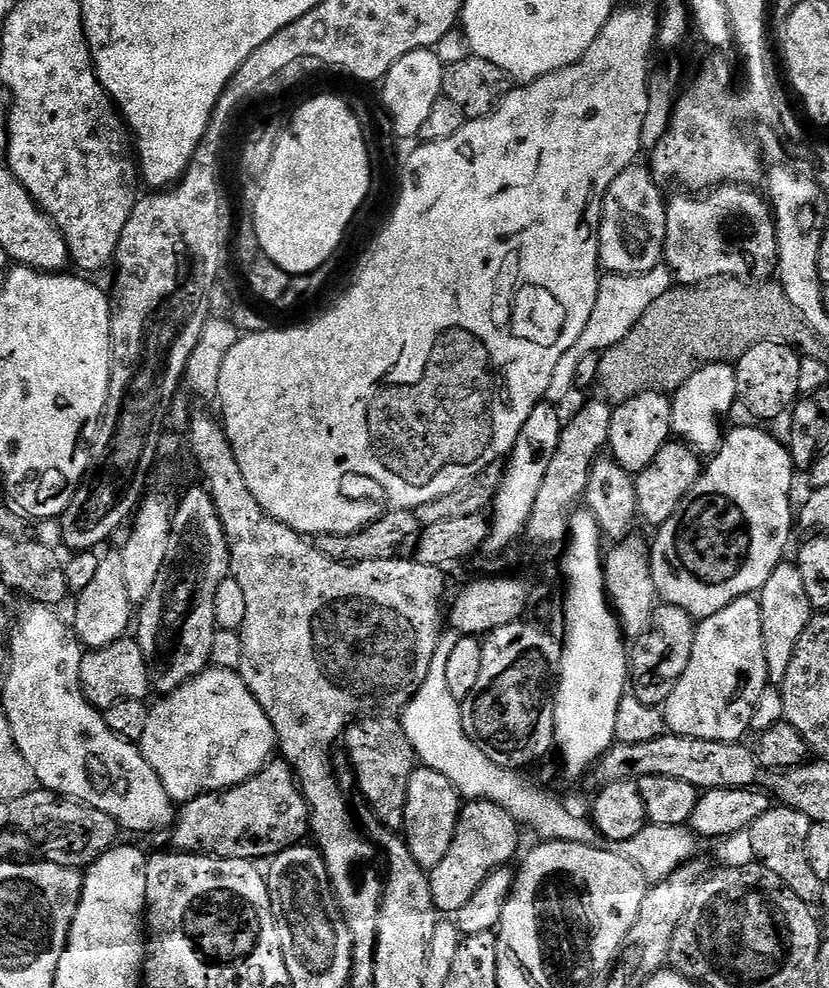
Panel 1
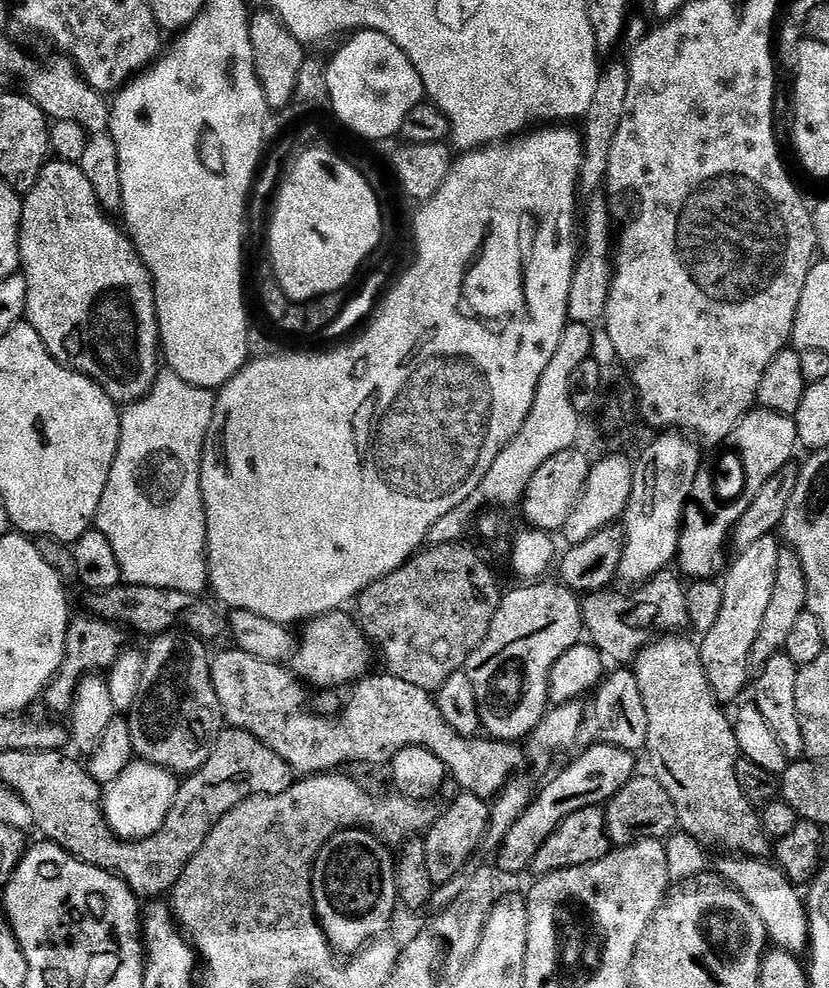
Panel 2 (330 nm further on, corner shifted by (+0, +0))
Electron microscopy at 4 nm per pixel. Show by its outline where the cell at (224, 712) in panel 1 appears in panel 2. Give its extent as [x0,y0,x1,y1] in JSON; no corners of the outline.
[102,759,178,840]

